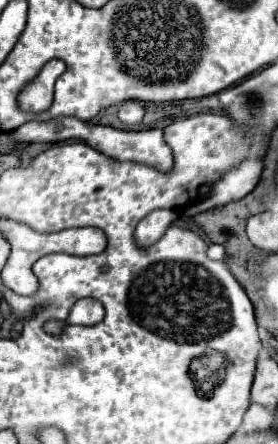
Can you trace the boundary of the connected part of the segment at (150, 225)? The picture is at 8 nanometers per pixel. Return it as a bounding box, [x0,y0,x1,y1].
[135,209,179,247]

